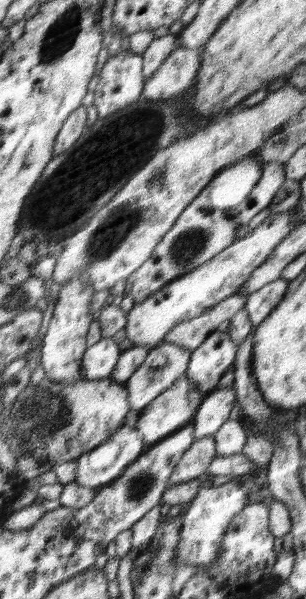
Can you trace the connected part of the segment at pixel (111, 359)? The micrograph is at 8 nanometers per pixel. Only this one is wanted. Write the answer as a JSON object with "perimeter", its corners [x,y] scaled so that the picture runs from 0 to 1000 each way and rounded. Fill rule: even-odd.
{"perimeter":[[[369,563],[343,564],[291,581],[268,609],[275,631],[284,634],[340,634],[366,629],[382,618],[395,594],[405,591],[392,573]]]}

